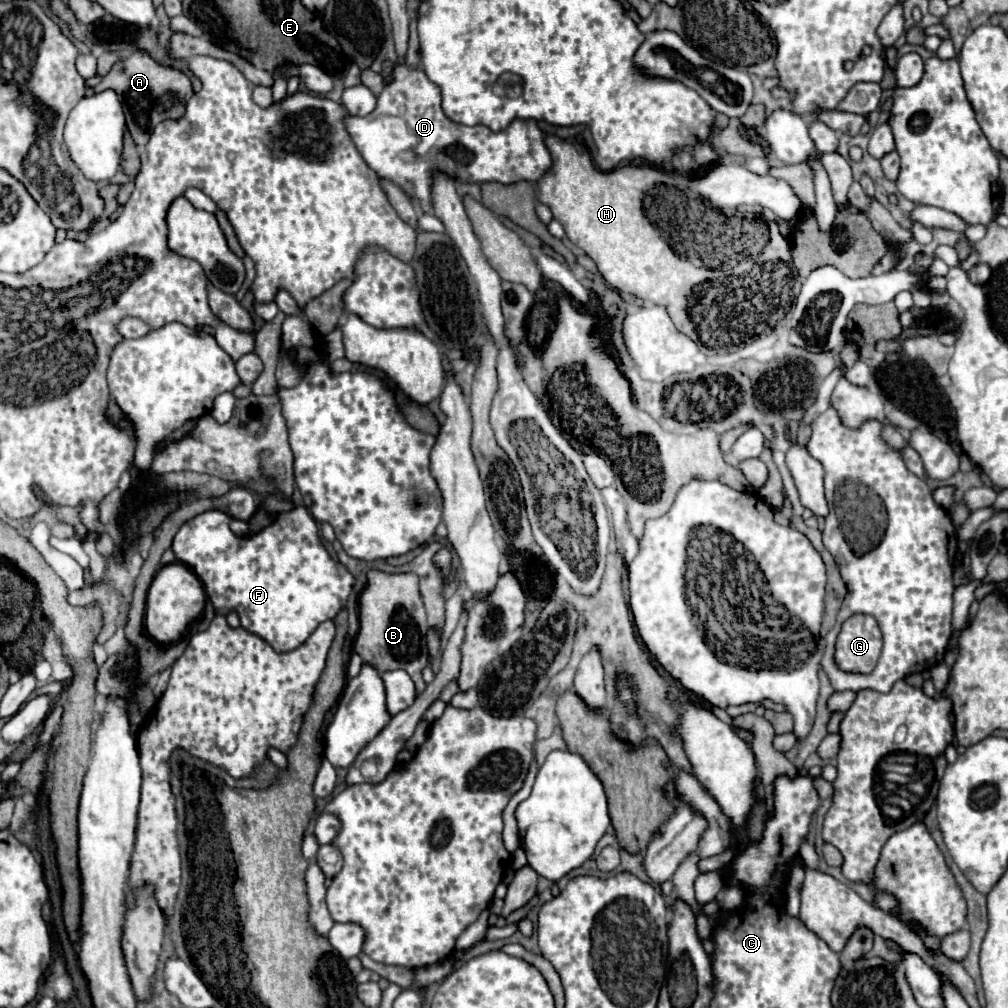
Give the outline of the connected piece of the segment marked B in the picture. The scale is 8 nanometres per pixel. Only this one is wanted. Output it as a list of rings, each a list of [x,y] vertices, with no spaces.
[[[370,570],[368,588],[360,594],[360,630],[354,642],[354,652],[360,654],[362,660],[374,666],[378,672],[396,670],[396,668],[406,670],[416,682],[416,692],[420,694],[426,688],[422,680],[422,670],[430,664],[426,632],[428,632],[428,622],[426,622],[426,610],[418,592],[418,576],[416,574],[384,574],[380,570]]]

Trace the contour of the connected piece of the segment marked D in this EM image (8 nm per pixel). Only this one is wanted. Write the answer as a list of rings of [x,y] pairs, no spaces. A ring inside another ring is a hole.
[[[394,66],[394,80],[392,84],[384,86],[384,90],[378,96],[376,108],[368,116],[346,116],[344,126],[356,144],[360,156],[366,160],[366,164],[376,170],[380,176],[388,176],[388,180],[396,182],[406,194],[414,196],[420,204],[422,212],[432,210],[430,190],[432,190],[432,170],[440,170],[450,174],[452,178],[458,178],[462,182],[484,182],[484,180],[496,180],[502,184],[514,184],[516,180],[530,180],[536,182],[552,164],[550,152],[544,146],[542,132],[536,124],[536,120],[514,120],[506,130],[492,132],[490,128],[476,124],[476,126],[464,126],[452,122],[440,106],[440,90],[436,84],[432,84],[422,70],[412,70],[410,66]]]

